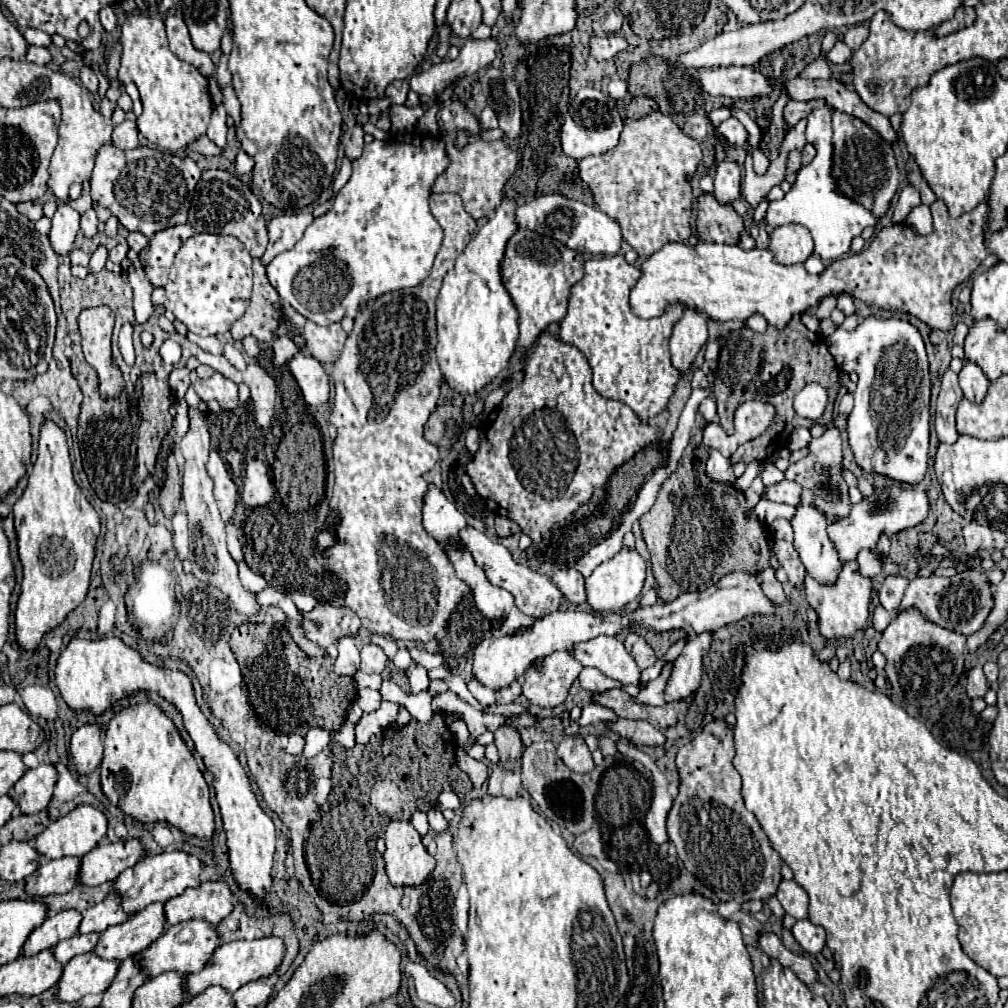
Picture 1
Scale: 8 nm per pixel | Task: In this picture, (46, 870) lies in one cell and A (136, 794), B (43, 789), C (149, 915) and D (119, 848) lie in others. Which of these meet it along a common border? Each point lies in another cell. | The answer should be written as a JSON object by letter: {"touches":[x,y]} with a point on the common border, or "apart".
{"A":"apart","B":"apart","C":"apart","D":{"touches":[79,870]}}

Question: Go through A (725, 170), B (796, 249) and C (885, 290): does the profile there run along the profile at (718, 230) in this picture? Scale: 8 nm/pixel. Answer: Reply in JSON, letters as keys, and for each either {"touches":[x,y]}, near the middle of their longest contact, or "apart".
{"A":{"touches":[720,201]},"B":"apart","C":{"touches":[717,242]}}

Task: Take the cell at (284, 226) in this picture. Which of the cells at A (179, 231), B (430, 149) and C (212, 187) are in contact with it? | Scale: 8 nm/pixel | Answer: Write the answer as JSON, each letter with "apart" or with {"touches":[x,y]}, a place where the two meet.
{"A":"apart","B":{"touches":[294,245]},"C":{"touches":[268,240]}}

